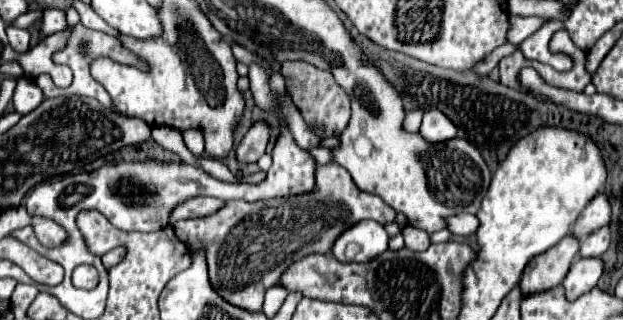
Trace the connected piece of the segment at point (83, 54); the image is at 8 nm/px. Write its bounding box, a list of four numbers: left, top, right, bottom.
[33,24,149,110]

